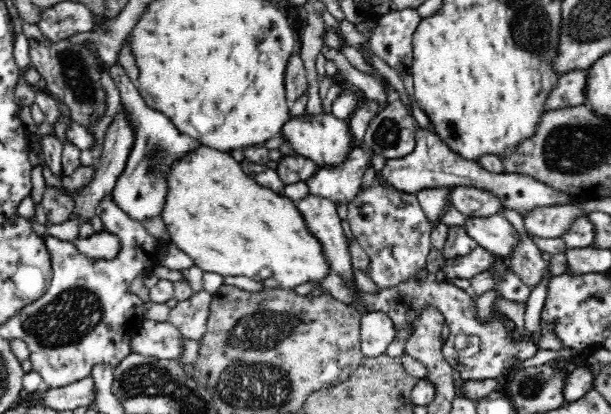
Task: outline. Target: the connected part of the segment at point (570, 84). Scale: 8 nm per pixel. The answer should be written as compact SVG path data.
M570 70L563 74L556 88L546 100L546 111L584 105L586 102L585 76L587 70Z

